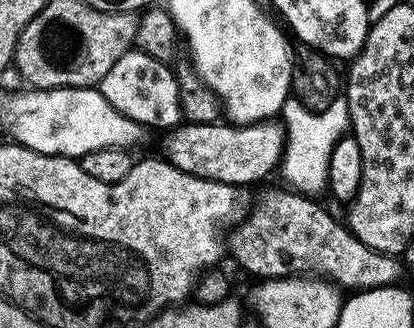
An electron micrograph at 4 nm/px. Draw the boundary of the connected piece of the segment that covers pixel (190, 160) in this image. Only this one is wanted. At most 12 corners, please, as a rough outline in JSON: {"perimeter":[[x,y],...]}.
{"perimeter":[[180,123],[162,159],[252,186],[280,167],[285,128]]}

